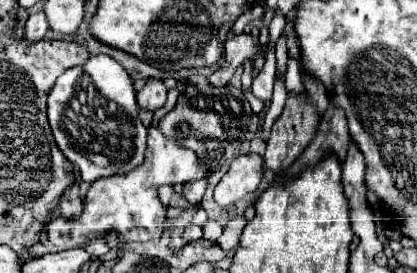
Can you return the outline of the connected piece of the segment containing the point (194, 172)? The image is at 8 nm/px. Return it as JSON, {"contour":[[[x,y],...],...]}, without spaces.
{"contour":[[[170,89],[166,105],[154,111],[154,121],[152,121],[152,127],[148,129],[148,149],[146,149],[144,165],[134,169],[134,173],[104,177],[94,181],[86,193],[82,215],[78,219],[64,219],[64,217],[52,219],[48,223],[48,239],[36,241],[34,245],[26,247],[30,257],[40,257],[52,251],[66,251],[72,247],[84,247],[88,241],[101,237],[112,229],[118,231],[126,241],[150,241],[162,235],[166,227],[166,207],[158,199],[158,187],[188,183],[188,181],[206,177],[206,171],[200,165],[196,153],[192,153],[188,147],[174,145],[158,129],[160,117],[170,109],[174,109],[176,99],[178,99],[178,89]]]}

